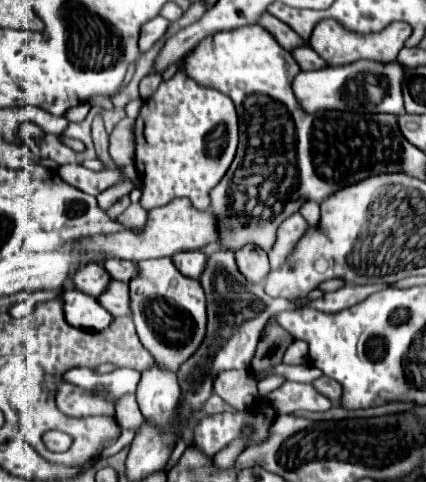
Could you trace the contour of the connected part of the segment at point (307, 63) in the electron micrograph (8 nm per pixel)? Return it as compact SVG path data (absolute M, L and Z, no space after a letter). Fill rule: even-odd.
M304 45L304 47L296 49L296 51L292 51L292 55L294 55L294 59L298 61L298 65L300 65L302 71L314 71L314 69L324 69L324 67L328 67L328 65L324 63L324 59L320 59L320 55L318 55L310 45Z

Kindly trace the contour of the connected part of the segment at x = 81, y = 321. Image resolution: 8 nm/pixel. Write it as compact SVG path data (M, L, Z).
M68 289L62 293L66 321L72 327L88 331L104 331L112 325L112 315L90 295L84 295L78 289Z

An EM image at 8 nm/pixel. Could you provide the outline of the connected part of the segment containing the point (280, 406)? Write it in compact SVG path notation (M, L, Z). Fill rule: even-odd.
M284 381L276 391L268 395L270 405L280 413L294 413L298 409L306 411L326 411L332 407L332 401L320 395L310 383Z

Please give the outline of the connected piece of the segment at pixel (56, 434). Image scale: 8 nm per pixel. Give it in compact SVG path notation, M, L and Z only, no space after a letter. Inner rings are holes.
M46 431L44 433L44 443L46 447L53 452L63 452L72 445L72 437L62 433L62 431Z

